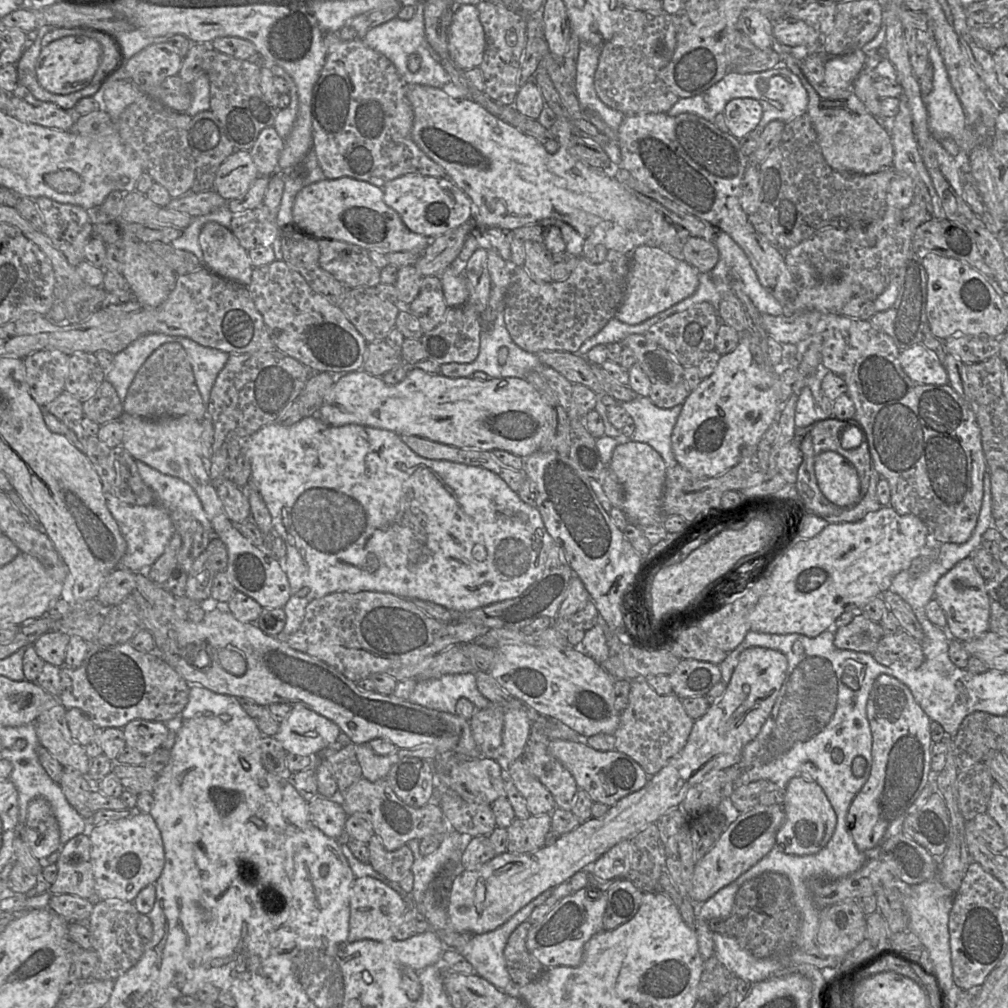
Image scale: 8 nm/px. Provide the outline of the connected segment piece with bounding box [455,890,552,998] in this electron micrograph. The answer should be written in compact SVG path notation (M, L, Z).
M552 890L545 891L544 893L540 894L538 897L533 899L521 910L519 910L502 926L487 933L473 935L462 949L455 951L459 952L464 958L466 958L468 962L471 963L477 975L490 982L499 990L513 997L520 998L518 987L516 987L516 985L513 984L506 967L504 949L512 932L521 923L527 921L533 909L543 904L551 894Z

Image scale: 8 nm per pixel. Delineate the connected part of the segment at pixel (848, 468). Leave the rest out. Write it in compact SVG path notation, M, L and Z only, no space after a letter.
M823 451L815 458L815 475L822 494L833 504L852 507L860 499L860 480L854 466L834 451Z

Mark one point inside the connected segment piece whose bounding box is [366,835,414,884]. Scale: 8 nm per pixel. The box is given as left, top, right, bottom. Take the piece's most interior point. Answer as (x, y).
(394, 865)

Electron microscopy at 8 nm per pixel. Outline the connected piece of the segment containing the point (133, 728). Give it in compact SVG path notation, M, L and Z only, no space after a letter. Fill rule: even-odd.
M136 719L123 727L126 747L131 747L144 755L159 748L171 749L175 741L175 728L166 723Z

